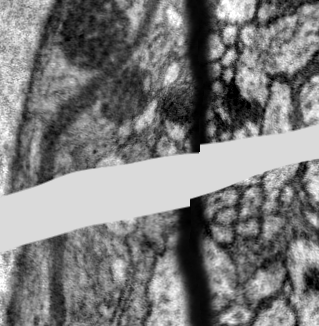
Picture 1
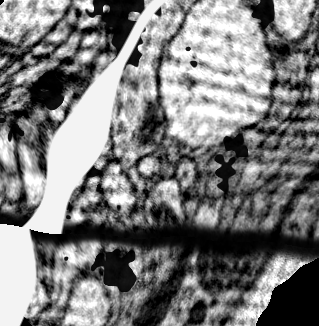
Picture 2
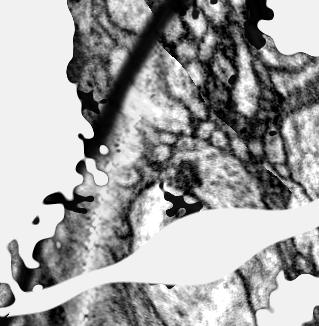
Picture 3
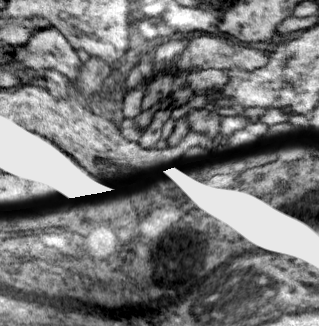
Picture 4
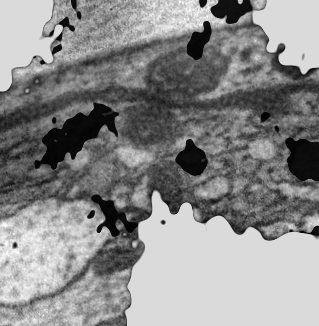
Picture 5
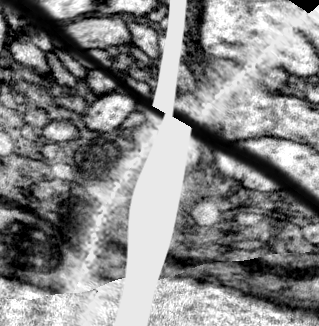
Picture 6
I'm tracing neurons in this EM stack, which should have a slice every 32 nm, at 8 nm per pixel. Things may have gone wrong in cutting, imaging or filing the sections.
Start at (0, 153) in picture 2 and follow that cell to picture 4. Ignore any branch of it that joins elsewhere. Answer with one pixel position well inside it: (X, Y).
(210, 82)

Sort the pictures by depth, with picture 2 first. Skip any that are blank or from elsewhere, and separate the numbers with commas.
2, 3, 5, 6, 4, 1

